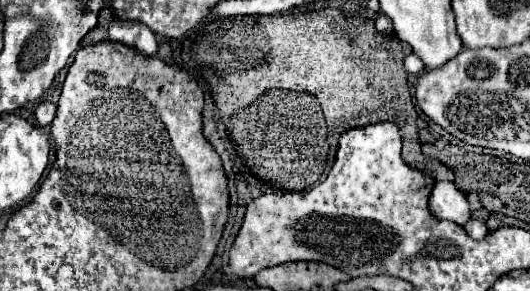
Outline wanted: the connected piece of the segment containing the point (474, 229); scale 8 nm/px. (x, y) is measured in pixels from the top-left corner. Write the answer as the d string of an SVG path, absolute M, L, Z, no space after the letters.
M471 219L471 221L465 223L465 231L467 231L467 235L471 235L473 239L481 239L481 237L487 235L485 223L483 223L483 221L475 221L475 219Z

